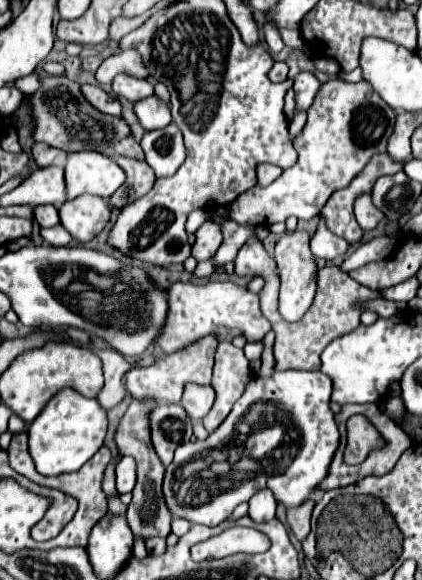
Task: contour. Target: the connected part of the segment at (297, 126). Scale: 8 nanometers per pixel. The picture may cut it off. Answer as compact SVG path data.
M300 112L300 114L296 114L296 116L292 118L290 128L288 128L288 132L290 132L290 140L292 140L292 142L294 142L294 138L302 132L304 124L306 124L306 114L304 114L304 112Z

